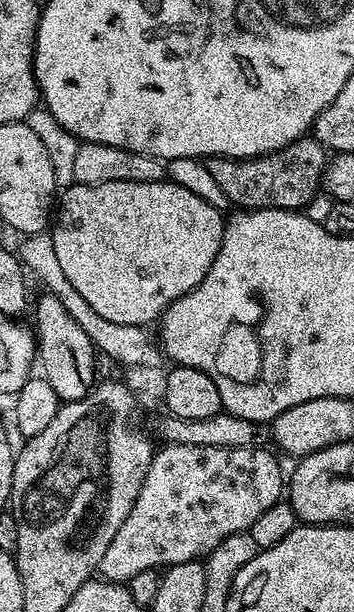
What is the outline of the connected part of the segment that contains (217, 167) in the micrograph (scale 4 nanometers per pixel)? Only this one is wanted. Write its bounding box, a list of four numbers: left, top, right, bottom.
[206,135,328,211]

